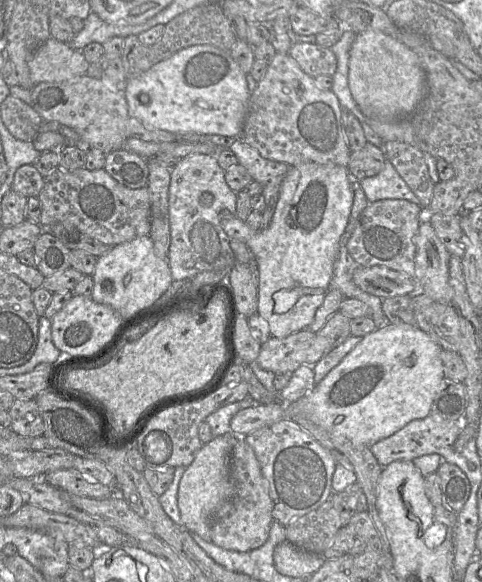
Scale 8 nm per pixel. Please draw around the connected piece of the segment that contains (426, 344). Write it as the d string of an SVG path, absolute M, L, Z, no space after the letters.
M389 323L383 328L376 328L362 337L353 350L306 395L295 402L282 402L278 399L271 404L240 410L231 419L232 432L248 435L279 421L304 416L332 436L344 437L354 445L369 447L393 435L412 420L423 419L430 414L431 405L445 377L441 351L441 346L417 326Z

